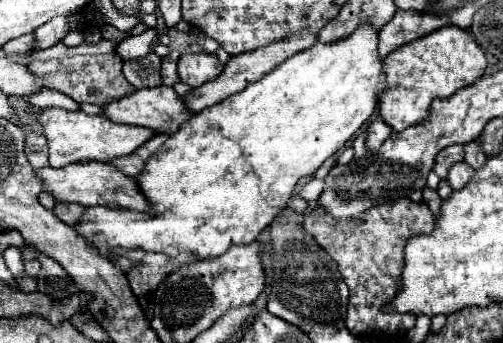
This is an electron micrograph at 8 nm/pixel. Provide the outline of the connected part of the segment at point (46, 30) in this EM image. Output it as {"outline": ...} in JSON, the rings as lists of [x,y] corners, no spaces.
{"outline":[[[55,16],[49,22],[41,24],[37,30],[33,30],[33,50],[43,50],[53,44],[57,44],[67,32],[69,32],[69,18],[67,16]]]}

